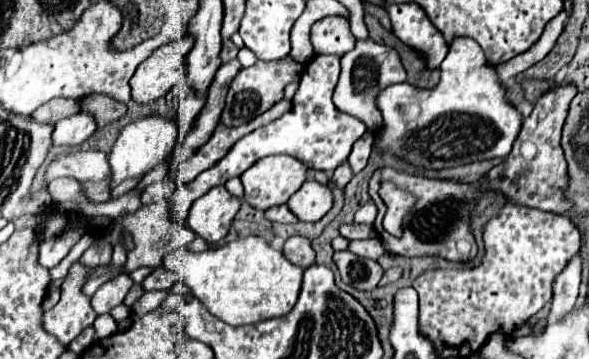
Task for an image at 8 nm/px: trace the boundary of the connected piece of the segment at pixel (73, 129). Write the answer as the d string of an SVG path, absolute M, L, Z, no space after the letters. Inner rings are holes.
M88 113L70 115L54 125L52 143L56 147L76 147L82 145L96 131L96 123Z

